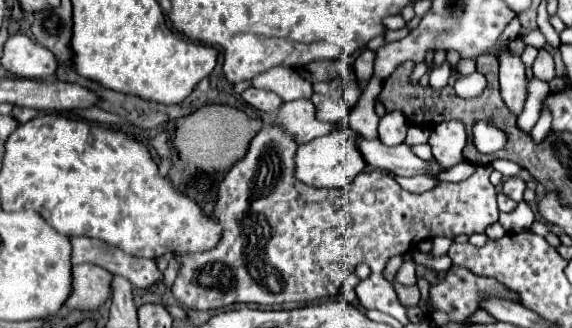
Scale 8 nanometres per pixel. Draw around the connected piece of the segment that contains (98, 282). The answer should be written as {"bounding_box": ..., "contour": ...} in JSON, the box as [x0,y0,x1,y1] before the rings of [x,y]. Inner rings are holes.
{"bounding_box":[68,265,112,311],"contour":[[[76,265],[72,269],[72,295],[68,297],[68,309],[98,311],[98,307],[110,297],[112,275],[96,265]]]}

